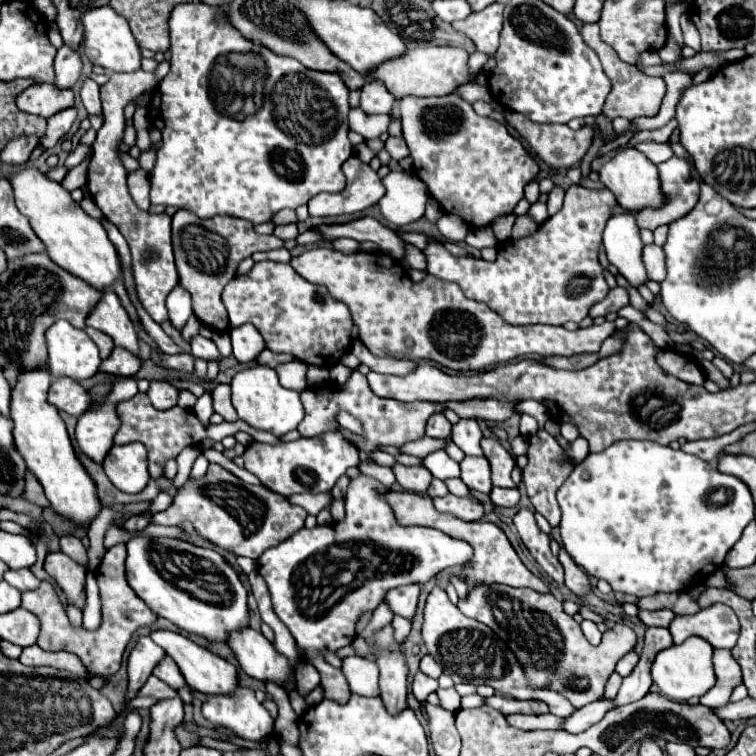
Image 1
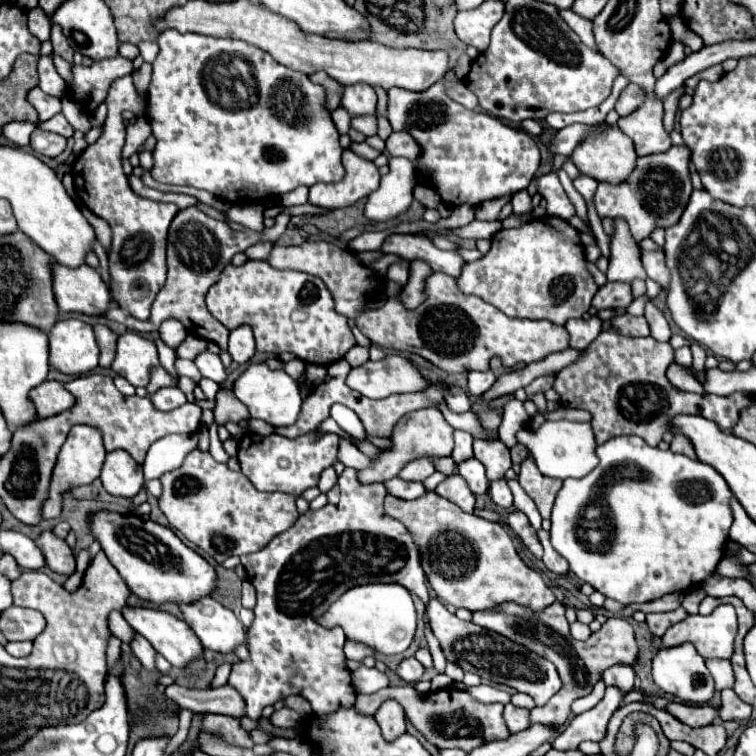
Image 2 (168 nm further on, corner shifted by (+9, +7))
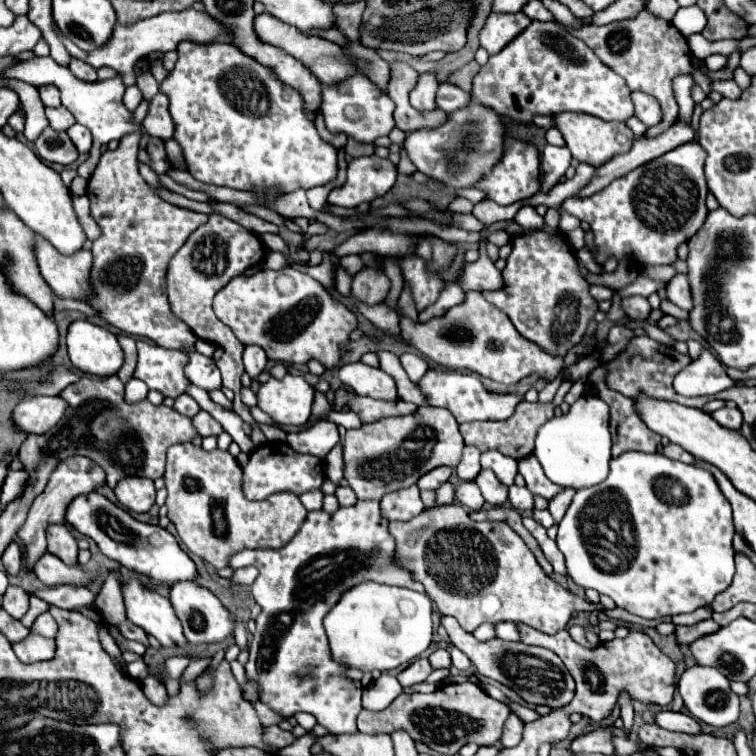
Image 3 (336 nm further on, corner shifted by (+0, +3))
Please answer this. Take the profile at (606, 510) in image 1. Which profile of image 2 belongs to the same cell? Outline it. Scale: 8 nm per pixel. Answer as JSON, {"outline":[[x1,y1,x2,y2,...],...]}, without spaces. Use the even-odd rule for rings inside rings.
{"outline":[[615,436,611,440,607,440,605,444,597,446,597,458,599,458,599,466,587,474,585,478,581,480,575,480,575,478,567,478,563,480,563,486,561,490,557,492,557,498,555,498,555,506,553,506,553,514,551,514,551,544,553,548,569,562,569,568,577,574,579,580,591,584,595,590,599,590,601,594,605,594,607,598,613,598,621,604,633,604,633,602,651,602,651,600,657,600,669,592,681,592,681,590,687,590,687,588,695,588,699,586,713,570,715,566,719,564,719,560,723,558,725,554,725,542,729,540,729,528,733,524,733,514,731,514,731,500,733,500,733,492,729,488,729,484,725,482,725,478,715,472,715,468,699,462,699,460,691,460,683,454,673,454,671,450,661,450,661,448,653,448,649,446,647,442,643,442,643,438,639,436],[629,466,637,466,639,468,639,478,625,478,623,472,629,468],[707,482,711,482,711,496,705,498,701,496,701,490,707,488],[591,508,601,508,601,520,607,516,609,520,607,522,601,522,601,524,609,524,609,528,605,526,595,526,595,520,589,520,587,518,587,512],[595,526,597,534,591,532,589,528],[595,534,595,536,591,536],[595,542,595,544,593,544]]}

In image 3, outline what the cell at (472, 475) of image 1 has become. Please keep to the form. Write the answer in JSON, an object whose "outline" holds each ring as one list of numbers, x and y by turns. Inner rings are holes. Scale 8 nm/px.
{"outline":[[482,470,480,476,476,478,476,484,482,490,482,496,486,498,488,504,492,506,502,506,508,500,508,486,504,486,492,470]]}

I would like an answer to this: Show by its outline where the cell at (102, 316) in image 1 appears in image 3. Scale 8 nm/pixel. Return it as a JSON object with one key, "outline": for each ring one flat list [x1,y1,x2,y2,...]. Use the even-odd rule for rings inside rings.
{"outline":[[36,238,34,250,38,270,56,296,88,300,88,268,92,266,90,250,78,250,76,254,64,256,44,238]]}

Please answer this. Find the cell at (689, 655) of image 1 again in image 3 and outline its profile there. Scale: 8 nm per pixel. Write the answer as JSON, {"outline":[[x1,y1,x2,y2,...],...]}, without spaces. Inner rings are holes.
{"outline":[[708,666,686,668,686,672,678,680,678,692,680,692,690,716,696,718,698,722,704,722,704,724,716,726,716,728,724,728,738,720,740,698,738,698,738,694,734,694,730,690,730,680,724,674,720,674,716,668,708,668]]}

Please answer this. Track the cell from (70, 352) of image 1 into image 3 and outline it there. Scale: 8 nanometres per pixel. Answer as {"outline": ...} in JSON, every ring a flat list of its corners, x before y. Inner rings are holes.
{"outline":[[76,320,68,328,68,356,84,374,112,376,124,364,124,352,118,338,88,320]]}

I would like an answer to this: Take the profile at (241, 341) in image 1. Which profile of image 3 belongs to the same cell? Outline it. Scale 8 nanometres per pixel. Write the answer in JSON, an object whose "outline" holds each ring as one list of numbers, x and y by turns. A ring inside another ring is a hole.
{"outline":[[246,346,244,350,244,366,250,378,256,378,266,368,266,352,260,346]]}

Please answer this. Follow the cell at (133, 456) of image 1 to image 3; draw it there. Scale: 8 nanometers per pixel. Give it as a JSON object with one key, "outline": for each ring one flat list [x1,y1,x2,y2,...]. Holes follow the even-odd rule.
{"outline":[[124,478,124,482,120,482,116,486,116,498,118,502,132,512,148,512,154,506,154,498,156,498,156,488,152,480,144,480,144,478]]}

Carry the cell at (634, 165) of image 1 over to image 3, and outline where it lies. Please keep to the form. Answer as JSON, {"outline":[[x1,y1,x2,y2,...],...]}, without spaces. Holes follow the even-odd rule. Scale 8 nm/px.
{"outline":[[562,112,554,116,554,128,560,130,560,134,566,140,568,150,572,152,574,158,578,158,580,162,586,162,594,168,598,168,600,164,604,164,608,158,628,152,632,142,634,142,634,134,632,130,624,124,624,122,604,122,596,116,588,116,584,112]]}

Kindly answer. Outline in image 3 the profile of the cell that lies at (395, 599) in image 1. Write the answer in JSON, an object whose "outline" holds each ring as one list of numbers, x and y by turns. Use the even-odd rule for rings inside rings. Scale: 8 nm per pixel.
{"outline":[[360,582,346,590,324,618,330,654,346,668,362,672,386,672,408,664,432,644,432,610,432,600,422,592,378,582]]}

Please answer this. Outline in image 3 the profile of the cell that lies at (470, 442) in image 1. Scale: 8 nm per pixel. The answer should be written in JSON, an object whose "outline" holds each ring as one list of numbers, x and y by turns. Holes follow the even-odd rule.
{"outline":[[466,446,460,458,460,464,456,466,456,474,462,480,474,480,480,474,480,450,474,446]]}

